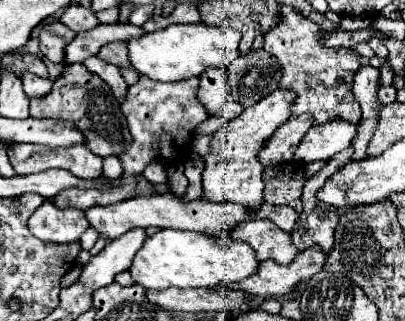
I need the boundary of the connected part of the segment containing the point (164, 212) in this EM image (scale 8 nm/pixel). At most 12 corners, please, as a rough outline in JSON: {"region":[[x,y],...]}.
{"region":[[162,194],[92,206],[86,218],[114,240],[148,226],[228,234],[252,220],[232,202]]}

